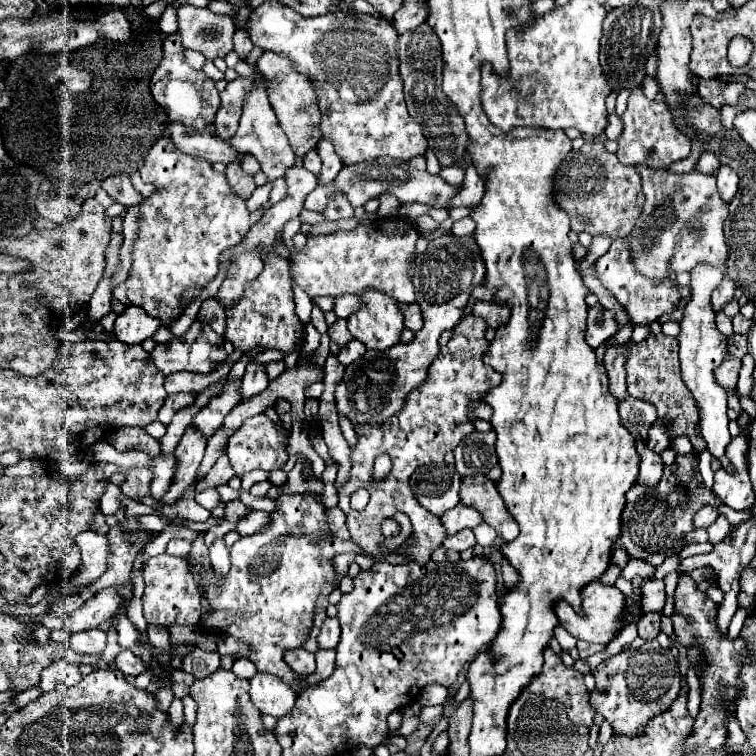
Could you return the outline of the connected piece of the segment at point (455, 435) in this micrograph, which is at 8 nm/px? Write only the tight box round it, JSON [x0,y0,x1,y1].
[337,313,501,561]

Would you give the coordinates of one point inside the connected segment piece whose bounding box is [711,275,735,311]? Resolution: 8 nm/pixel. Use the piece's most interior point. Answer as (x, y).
(725, 292)

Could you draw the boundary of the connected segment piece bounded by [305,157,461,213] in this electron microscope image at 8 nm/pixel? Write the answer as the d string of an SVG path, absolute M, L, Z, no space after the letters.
M379 157L375 161L363 161L363 163L357 163L357 165L345 165L331 185L325 185L325 187L317 185L307 195L305 209L321 213L325 209L327 201L337 191L343 191L353 207L361 207L373 197L379 197L383 193L391 193L391 195L395 195L399 199L399 203L415 203L417 201L417 203L425 203L425 205L435 207L435 209L447 209L451 197L455 197L455 193L459 189L461 189L461 185L453 187L439 175L431 175L429 171L413 169L407 161L399 161L399 159L393 159L393 157Z

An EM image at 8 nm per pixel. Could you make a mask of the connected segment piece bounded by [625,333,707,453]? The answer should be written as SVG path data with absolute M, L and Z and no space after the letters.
M657 333L657 335L649 335L647 341L643 343L627 341L625 349L627 349L627 359L625 359L627 393L635 399L649 401L651 405L655 405L659 419L671 429L669 435L689 437L689 441L693 443L693 449L697 453L703 453L707 449L707 444L696 429L700 419L696 403L681 378L677 339Z

